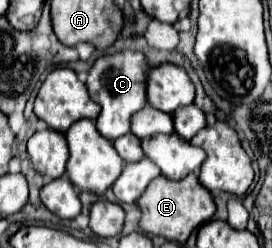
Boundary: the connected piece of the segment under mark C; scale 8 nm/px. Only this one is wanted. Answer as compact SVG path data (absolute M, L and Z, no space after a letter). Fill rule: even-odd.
M124 50L118 54L108 54L108 56L100 56L90 72L88 72L88 92L90 98L94 102L98 102L102 106L100 116L96 118L96 130L108 138L110 142L114 142L116 138L124 136L130 132L130 118L134 112L142 110L148 102L146 96L146 56L138 50Z

